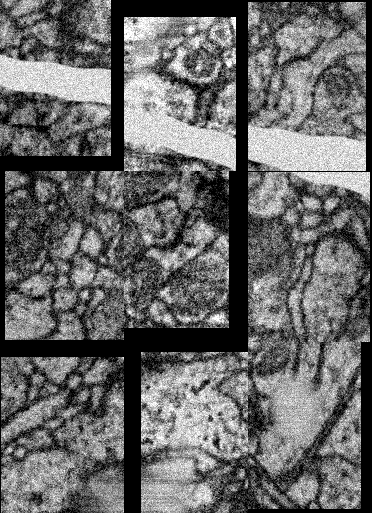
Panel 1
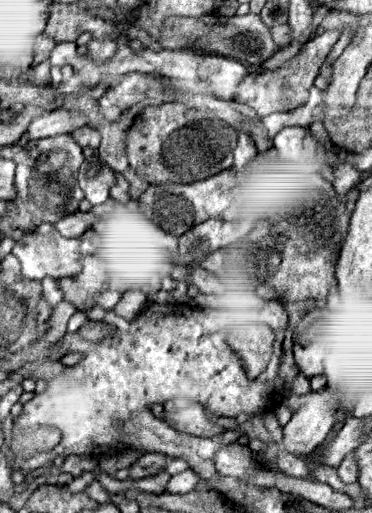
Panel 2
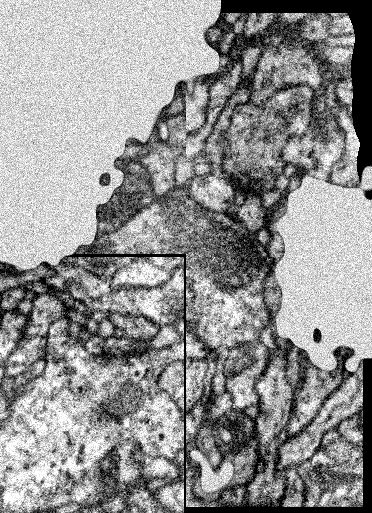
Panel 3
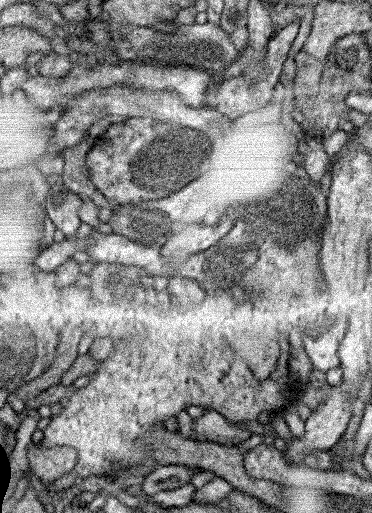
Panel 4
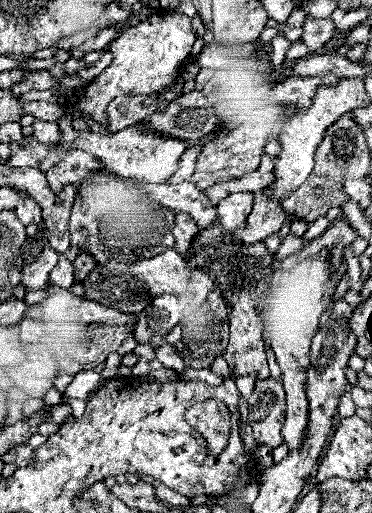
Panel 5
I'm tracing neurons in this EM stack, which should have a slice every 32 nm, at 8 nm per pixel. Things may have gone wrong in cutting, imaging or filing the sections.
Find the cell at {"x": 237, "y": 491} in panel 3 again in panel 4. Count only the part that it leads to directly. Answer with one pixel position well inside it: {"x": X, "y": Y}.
{"x": 320, "y": 462}

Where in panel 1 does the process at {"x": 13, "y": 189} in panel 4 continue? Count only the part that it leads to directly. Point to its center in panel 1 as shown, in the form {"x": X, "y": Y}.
{"x": 12, "y": 232}

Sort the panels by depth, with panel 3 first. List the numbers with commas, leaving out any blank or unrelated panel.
3, 4, 2, 5, 1

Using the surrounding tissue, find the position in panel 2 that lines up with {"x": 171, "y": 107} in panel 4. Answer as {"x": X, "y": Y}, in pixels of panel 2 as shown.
{"x": 202, "y": 97}

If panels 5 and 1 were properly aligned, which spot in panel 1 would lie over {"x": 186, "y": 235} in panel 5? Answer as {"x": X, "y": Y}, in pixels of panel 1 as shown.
{"x": 188, "y": 180}

